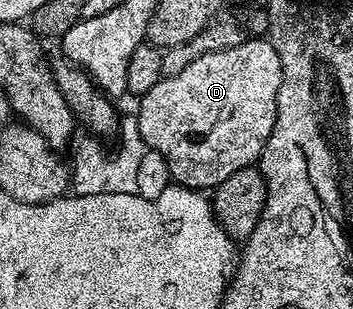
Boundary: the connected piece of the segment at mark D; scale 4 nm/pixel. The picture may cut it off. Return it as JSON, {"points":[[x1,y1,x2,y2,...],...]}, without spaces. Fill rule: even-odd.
{"points":[[250,36,247,37,245,42,236,44,235,47,224,48,223,51,208,51,207,54,190,60,186,66,167,73,158,81,156,88,148,88,148,92,137,99,138,110,136,110,136,117,139,122,140,136,143,137,149,149,155,150,161,156,164,156,164,160,167,161,168,168,170,169,171,179,177,185,186,186,190,190,199,192,209,191,224,180,228,180,228,176,232,176,232,172,240,172,240,168,253,166,261,159,262,150,266,146,266,141,272,132,274,121,276,120,276,104,278,103,281,83,282,65,280,64,280,56,276,52,274,45,265,37,254,38,254,36]]}

